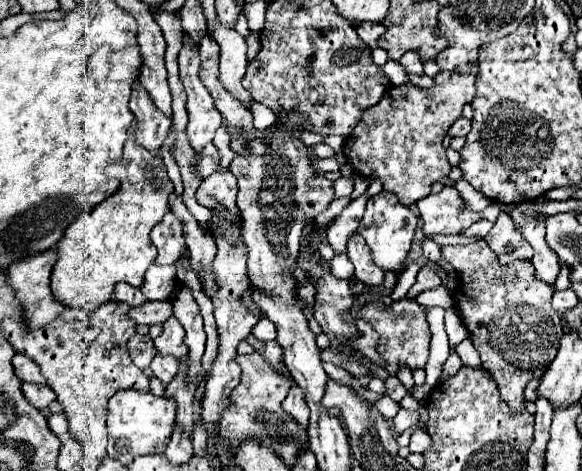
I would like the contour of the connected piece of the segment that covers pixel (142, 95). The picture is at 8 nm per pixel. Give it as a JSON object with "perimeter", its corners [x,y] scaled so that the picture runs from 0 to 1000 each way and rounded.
{"perimeter":[[[237,168],[230,172],[223,231],[237,257],[234,299],[268,325],[292,274],[292,248],[285,248],[282,240],[271,240],[271,231],[258,223],[258,202],[251,197],[251,189],[244,189],[244,176]]]}

